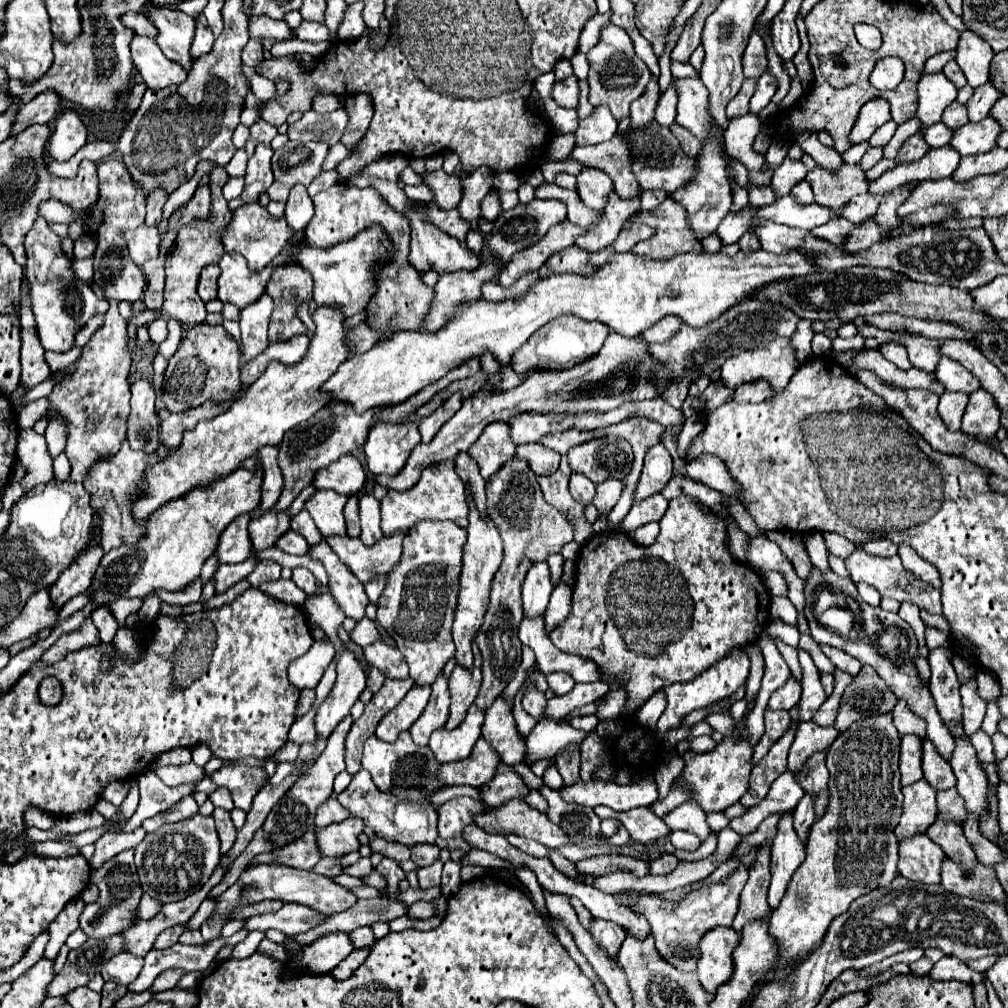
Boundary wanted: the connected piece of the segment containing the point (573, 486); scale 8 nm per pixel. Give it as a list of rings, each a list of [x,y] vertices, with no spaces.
[[[571,474],[570,494],[574,500],[587,505],[592,502],[592,498],[596,494],[596,486],[584,474]]]

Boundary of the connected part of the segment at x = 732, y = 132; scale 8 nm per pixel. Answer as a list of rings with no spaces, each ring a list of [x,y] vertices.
[[[746,114],[746,116],[734,118],[728,124],[728,130],[724,134],[726,152],[732,158],[740,160],[748,170],[760,170],[764,164],[764,156],[752,150],[752,144],[760,134],[760,126],[762,126],[762,120],[756,114]]]

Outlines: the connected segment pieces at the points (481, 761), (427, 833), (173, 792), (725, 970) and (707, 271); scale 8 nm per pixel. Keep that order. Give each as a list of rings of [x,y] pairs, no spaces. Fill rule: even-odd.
[[[480,738],[472,750],[472,754],[466,760],[460,762],[448,762],[440,764],[436,776],[440,786],[452,786],[452,784],[472,784],[474,788],[480,788],[488,780],[494,778],[494,770],[500,764],[498,754]]]
[[[360,770],[352,776],[350,786],[338,794],[338,802],[350,810],[352,816],[364,820],[368,828],[374,830],[376,836],[400,842],[406,846],[414,846],[420,842],[434,844],[438,838],[438,812],[430,802],[410,802],[410,800],[398,800],[394,794],[384,794],[376,790],[376,784],[372,782],[370,774],[366,770]]]
[[[146,770],[144,774],[140,774],[137,779],[139,786],[140,800],[136,814],[124,824],[124,832],[128,830],[136,830],[136,826],[142,826],[144,818],[156,816],[160,814],[160,810],[168,810],[172,808],[176,802],[180,802],[182,798],[194,794],[196,790],[196,782],[190,784],[180,784],[180,786],[166,786],[152,770]]]
[[[716,928],[702,938],[698,978],[706,992],[716,994],[716,988],[732,978],[734,974],[732,952],[736,944],[738,944],[738,934],[734,928]]]
[[[764,250],[750,254],[738,252],[736,256],[702,252],[680,254],[668,260],[640,258],[632,252],[614,254],[592,276],[552,274],[548,278],[540,278],[524,292],[524,296],[514,300],[486,302],[480,298],[476,302],[464,302],[456,306],[450,322],[434,334],[422,336],[418,330],[394,332],[368,352],[354,354],[348,362],[344,362],[324,384],[324,392],[332,394],[334,400],[352,402],[354,410],[362,414],[374,406],[406,402],[410,396],[428,384],[434,384],[450,370],[472,358],[480,358],[486,352],[490,352],[500,366],[506,366],[512,354],[532,332],[562,314],[574,314],[586,322],[602,322],[624,338],[640,336],[646,328],[668,314],[700,328],[768,282],[814,272],[816,268],[810,264],[810,258],[798,252],[780,256]]]

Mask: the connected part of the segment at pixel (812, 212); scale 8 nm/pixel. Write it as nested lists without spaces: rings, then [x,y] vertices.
[[[792,194],[776,200],[770,206],[764,206],[756,212],[754,222],[778,222],[778,224],[790,224],[794,228],[806,228],[810,230],[814,226],[822,226],[830,220],[830,210],[822,208],[818,204],[812,206],[800,206],[796,200],[792,200]]]

